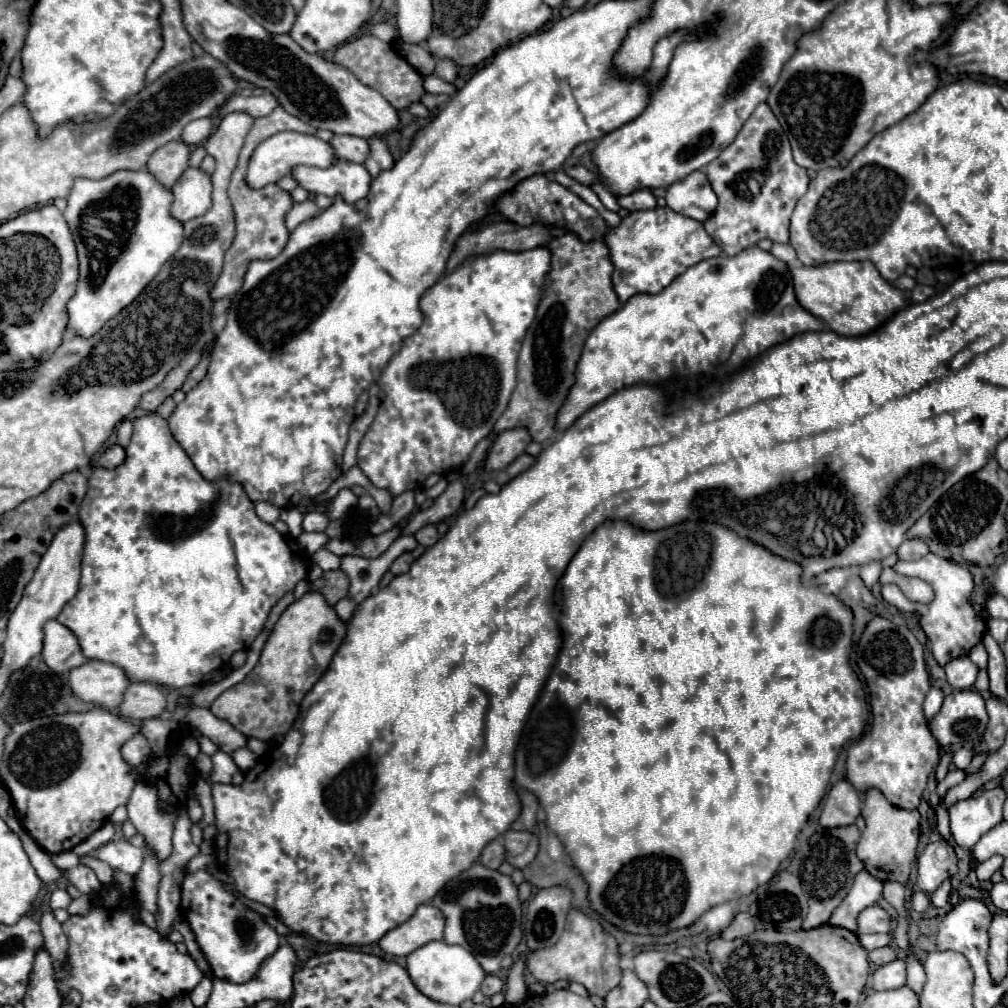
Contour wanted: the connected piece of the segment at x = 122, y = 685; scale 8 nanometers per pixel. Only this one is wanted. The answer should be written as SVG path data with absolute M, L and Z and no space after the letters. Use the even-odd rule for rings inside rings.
M88 661L70 671L72 691L86 703L116 711L130 685L128 675L112 663Z

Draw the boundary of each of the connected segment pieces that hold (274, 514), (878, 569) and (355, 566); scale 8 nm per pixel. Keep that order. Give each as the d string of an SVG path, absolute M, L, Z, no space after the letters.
M256 503L256 513L266 523L274 523L280 517L280 509L272 503Z
M872 561L872 563L866 563L866 565L862 567L860 577L862 577L862 581L864 581L866 587L872 587L874 583L878 583L880 573L882 573L882 565L880 565L878 561Z
M402 535L376 559L364 559L364 557L354 557L354 555L342 557L340 569L350 577L350 591L348 591L346 599L338 601L334 607L336 613L340 615L340 619L350 621L356 607L372 593L372 589L378 587L378 581L390 569L392 561L396 557L400 557L402 553L412 551L416 545L418 543L412 535Z

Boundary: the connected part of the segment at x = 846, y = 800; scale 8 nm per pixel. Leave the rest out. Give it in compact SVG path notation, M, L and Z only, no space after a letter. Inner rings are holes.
M842 779L828 793L824 809L820 813L820 825L826 829L852 825L860 815L860 807L862 801L858 791L852 787L850 781Z

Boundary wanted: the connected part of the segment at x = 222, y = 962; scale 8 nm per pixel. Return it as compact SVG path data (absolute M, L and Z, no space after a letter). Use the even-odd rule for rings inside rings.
M206 869L186 873L180 907L186 909L186 921L216 979L246 983L256 975L260 963L280 947L280 935L264 921L264 917L246 907L238 895L228 889L226 881L216 879Z

